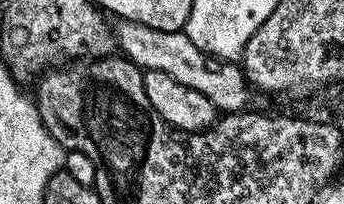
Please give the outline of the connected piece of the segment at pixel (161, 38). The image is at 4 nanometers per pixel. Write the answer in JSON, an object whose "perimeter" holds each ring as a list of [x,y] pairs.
{"perimeter":[[[122,19],[116,24],[115,34],[120,54],[130,59],[142,72],[158,71],[167,73],[167,77],[175,77],[179,85],[187,85],[187,89],[203,93],[203,97],[207,97],[207,101],[216,105],[221,113],[236,113],[250,106],[251,88],[244,70],[236,62],[214,59],[212,55],[201,51],[199,45],[185,35],[184,30],[151,29],[151,25],[139,25]]]}

